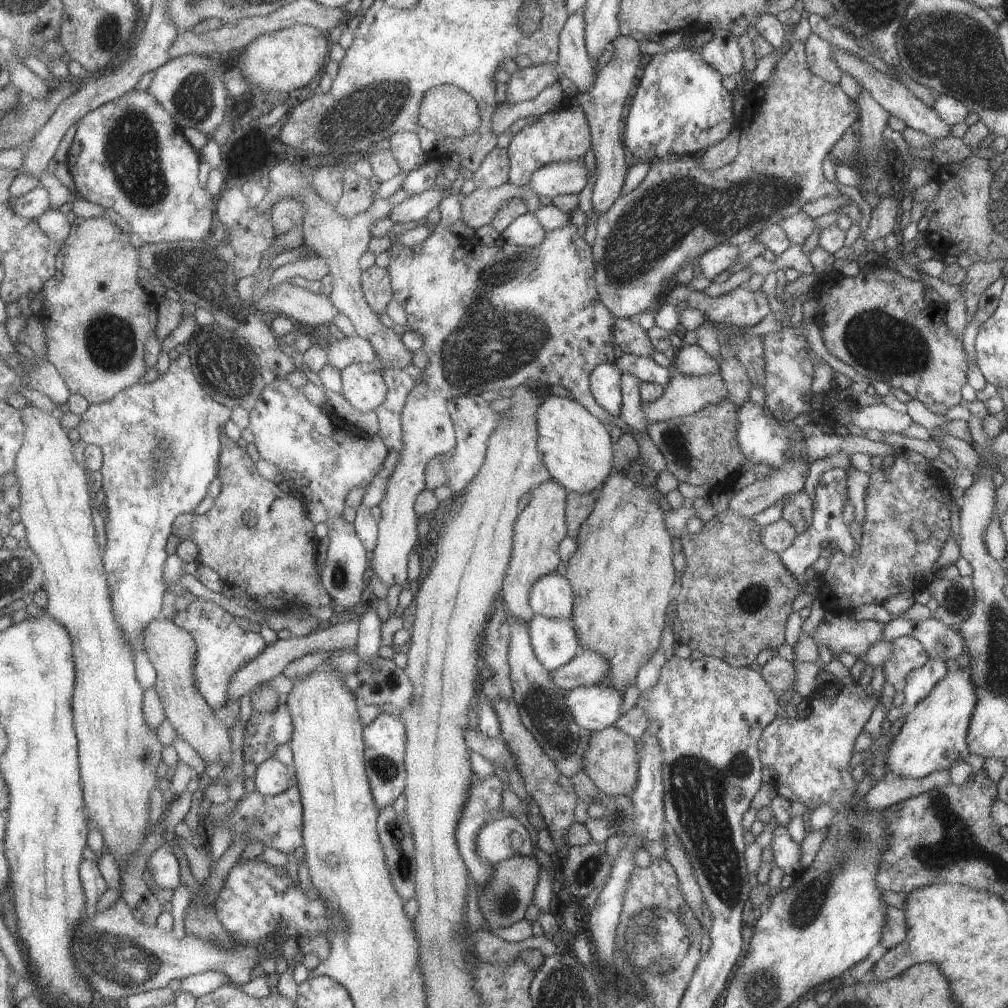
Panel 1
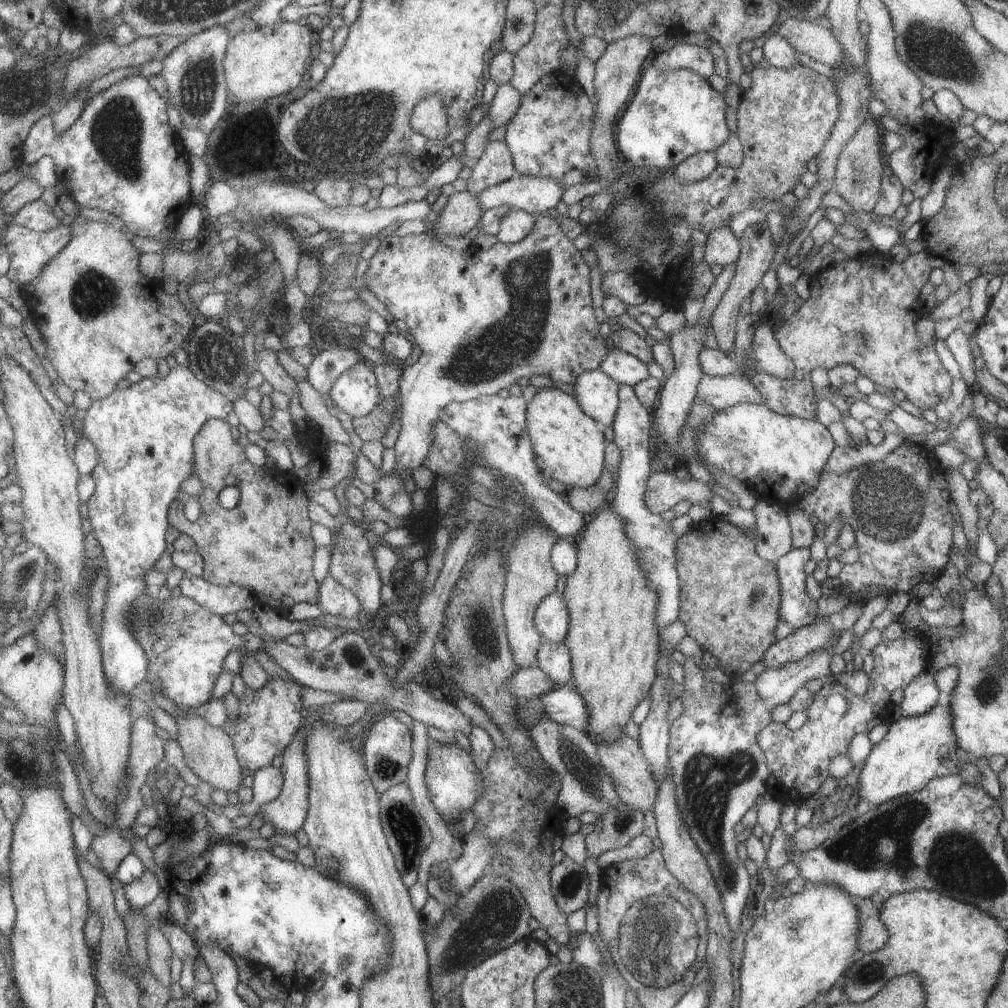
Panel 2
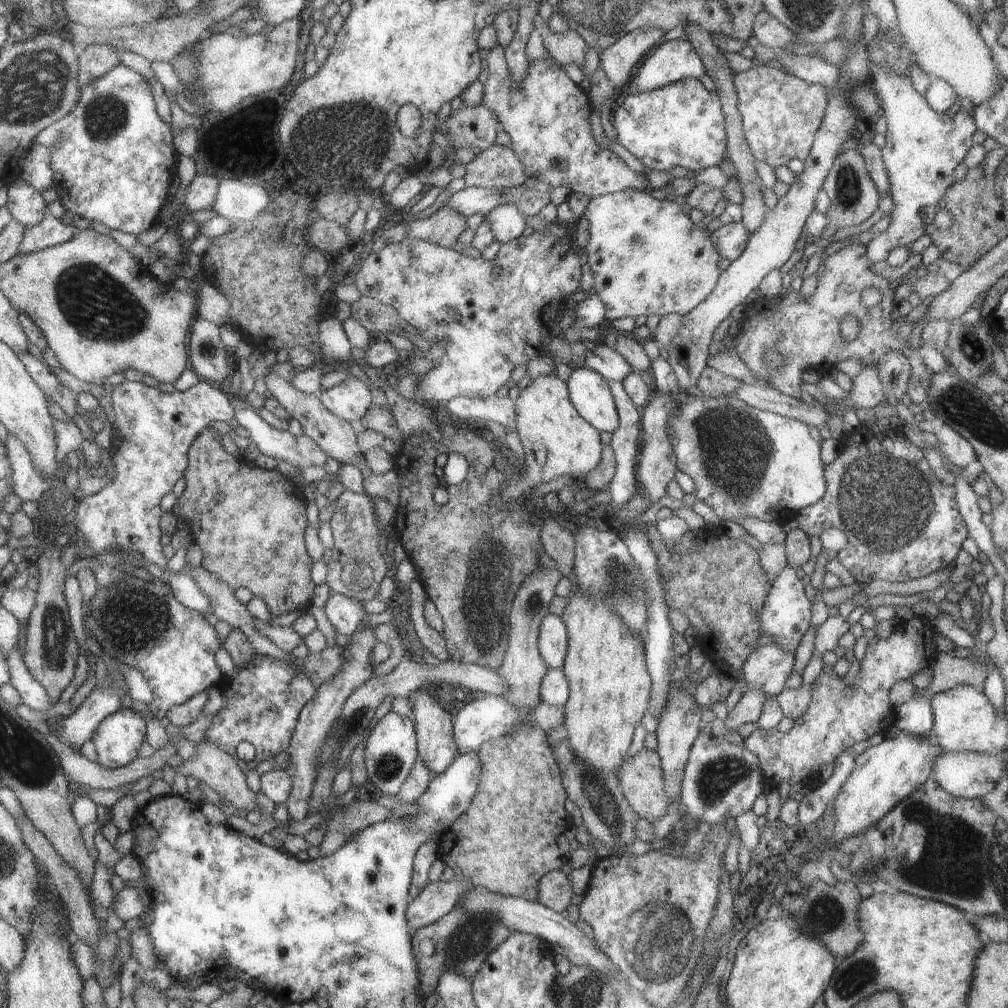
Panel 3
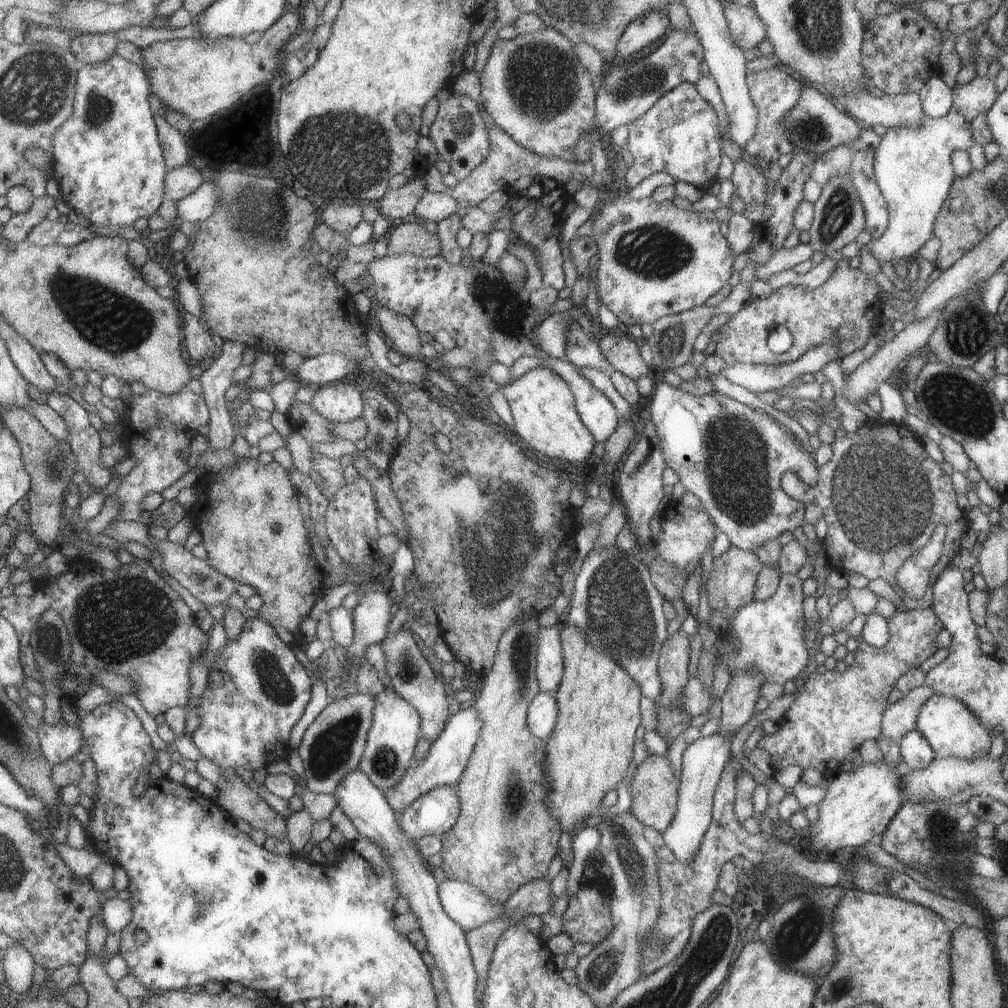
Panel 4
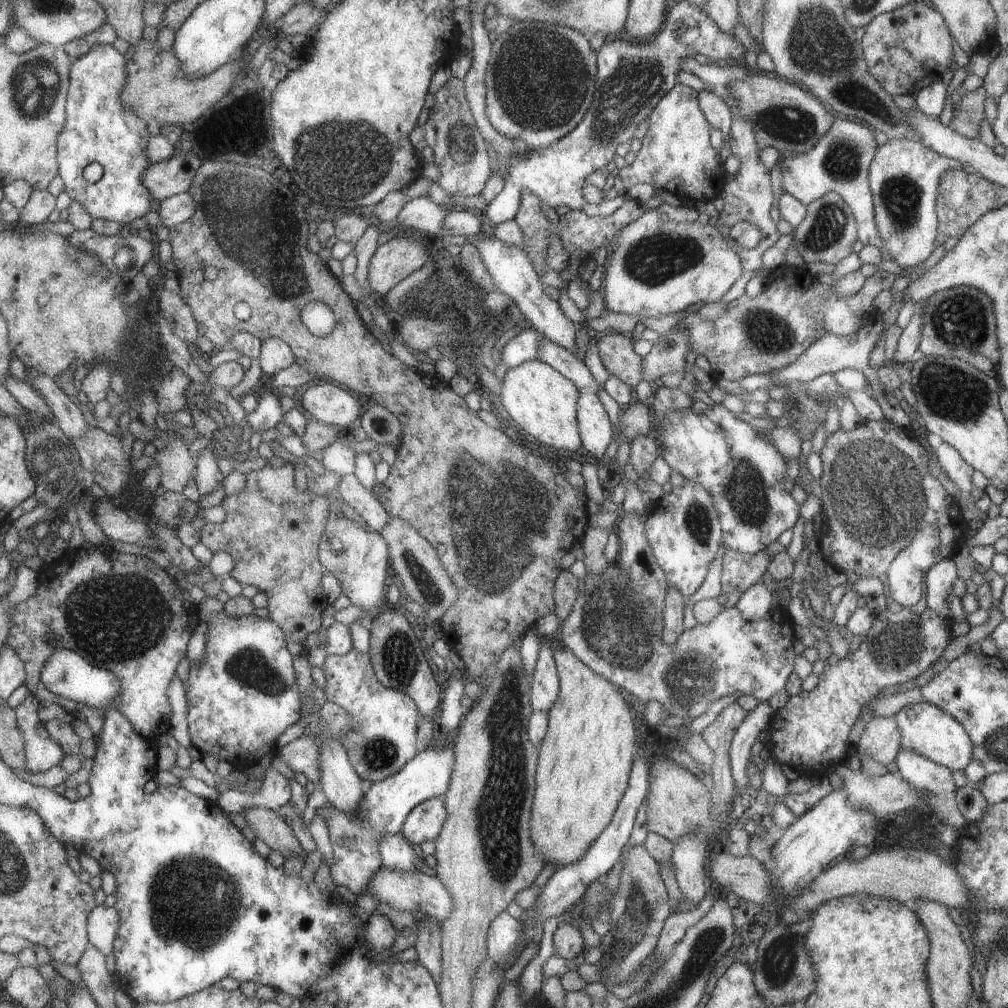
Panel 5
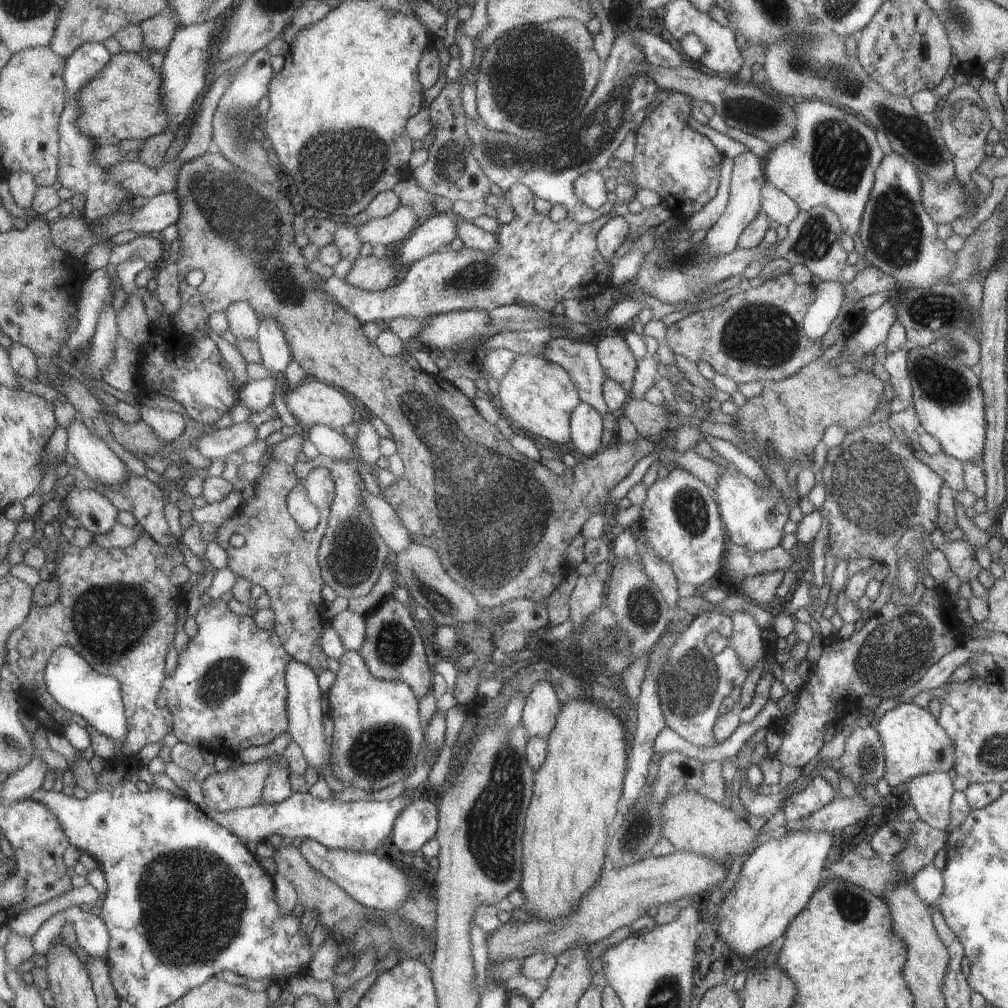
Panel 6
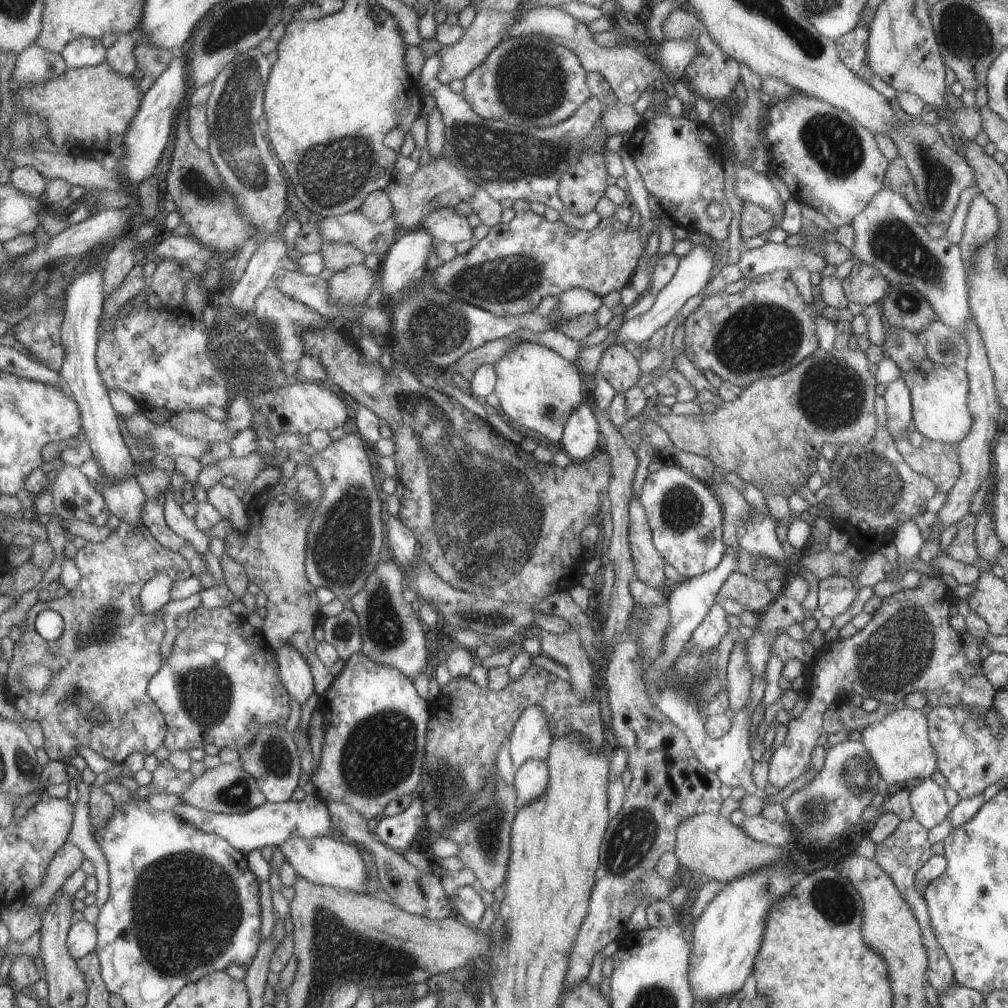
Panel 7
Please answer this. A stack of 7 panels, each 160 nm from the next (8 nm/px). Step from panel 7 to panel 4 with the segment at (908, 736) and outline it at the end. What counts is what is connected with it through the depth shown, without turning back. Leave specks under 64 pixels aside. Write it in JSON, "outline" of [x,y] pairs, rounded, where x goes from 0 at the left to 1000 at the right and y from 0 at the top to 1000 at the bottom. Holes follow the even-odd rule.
{"outline":[[[926,688],[914,698],[907,723],[922,737],[930,751],[947,751],[964,755],[977,751],[983,736],[980,725],[950,694]]]}

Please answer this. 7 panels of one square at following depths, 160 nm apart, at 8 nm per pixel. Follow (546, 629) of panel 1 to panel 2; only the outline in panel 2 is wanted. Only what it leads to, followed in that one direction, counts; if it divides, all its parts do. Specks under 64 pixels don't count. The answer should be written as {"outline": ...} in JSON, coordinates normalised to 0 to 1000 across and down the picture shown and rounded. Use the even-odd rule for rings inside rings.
{"outline":[[[536,633],[536,640],[532,647],[532,660],[551,680],[551,683],[566,681],[566,654],[560,637],[544,638]]]}

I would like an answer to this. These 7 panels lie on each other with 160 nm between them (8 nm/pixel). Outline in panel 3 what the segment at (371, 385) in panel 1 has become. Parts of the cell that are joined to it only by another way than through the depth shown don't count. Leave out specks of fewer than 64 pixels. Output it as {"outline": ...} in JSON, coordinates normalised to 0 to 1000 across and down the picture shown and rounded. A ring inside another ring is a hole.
{"outline":[[[348,371],[340,379],[314,389],[324,408],[352,422],[369,401],[364,382]]]}

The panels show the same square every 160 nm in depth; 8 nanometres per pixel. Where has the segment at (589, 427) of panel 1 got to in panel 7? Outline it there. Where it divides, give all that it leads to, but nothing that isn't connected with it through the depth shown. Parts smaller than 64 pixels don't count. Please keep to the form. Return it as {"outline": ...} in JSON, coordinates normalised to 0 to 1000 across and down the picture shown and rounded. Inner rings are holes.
{"outline":[[[521,335],[521,338],[511,340],[503,349],[500,349],[489,363],[492,371],[489,390],[495,398],[500,416],[511,425],[529,427],[549,438],[555,438],[564,412],[579,399],[576,393],[576,383],[578,383],[576,373],[569,360],[558,355],[553,349]]]}

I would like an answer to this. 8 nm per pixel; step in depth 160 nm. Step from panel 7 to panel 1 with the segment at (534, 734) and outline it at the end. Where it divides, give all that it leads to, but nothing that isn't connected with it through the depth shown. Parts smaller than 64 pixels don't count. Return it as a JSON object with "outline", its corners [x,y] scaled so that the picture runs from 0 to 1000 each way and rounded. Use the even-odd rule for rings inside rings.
{"outline":[[[553,567],[532,575],[525,586],[525,601],[530,610],[544,614],[564,614],[567,610],[567,585]]]}

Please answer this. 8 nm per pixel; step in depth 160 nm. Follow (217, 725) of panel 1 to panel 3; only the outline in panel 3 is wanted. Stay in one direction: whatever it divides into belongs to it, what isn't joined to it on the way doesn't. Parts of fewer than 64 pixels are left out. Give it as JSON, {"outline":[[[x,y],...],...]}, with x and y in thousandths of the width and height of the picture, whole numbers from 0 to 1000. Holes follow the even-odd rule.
{"outline":[[[199,734],[194,740],[194,749],[191,754],[182,755],[178,762],[172,762],[174,766],[185,770],[193,771],[197,777],[203,777],[210,782],[219,792],[220,796],[229,798],[235,804],[241,803],[245,807],[248,804],[256,804],[253,788],[245,781],[243,777],[243,767],[237,762],[237,759],[220,743],[215,742],[211,737],[205,737]]]}

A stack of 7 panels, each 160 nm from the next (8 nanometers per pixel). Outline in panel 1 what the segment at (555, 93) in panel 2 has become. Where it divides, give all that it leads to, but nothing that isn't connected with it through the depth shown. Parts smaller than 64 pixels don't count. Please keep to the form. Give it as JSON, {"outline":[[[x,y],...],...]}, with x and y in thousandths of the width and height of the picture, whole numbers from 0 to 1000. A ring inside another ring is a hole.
{"outline":[[[569,95],[563,98],[562,104],[557,105],[557,101],[555,105],[531,116],[527,123],[520,124],[508,134],[502,150],[506,161],[504,181],[509,185],[521,186],[527,172],[535,166],[555,160],[578,159],[580,152],[585,149],[585,129],[580,112],[569,102]]]}

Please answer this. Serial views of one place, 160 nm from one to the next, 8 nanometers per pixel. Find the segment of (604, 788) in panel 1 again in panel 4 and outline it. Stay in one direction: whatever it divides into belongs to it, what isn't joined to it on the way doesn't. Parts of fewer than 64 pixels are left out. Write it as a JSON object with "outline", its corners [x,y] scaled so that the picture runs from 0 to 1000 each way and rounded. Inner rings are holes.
{"outline":[[[644,749],[629,766],[626,778],[624,806],[639,819],[657,826],[668,813],[673,793],[673,776],[661,749]]]}

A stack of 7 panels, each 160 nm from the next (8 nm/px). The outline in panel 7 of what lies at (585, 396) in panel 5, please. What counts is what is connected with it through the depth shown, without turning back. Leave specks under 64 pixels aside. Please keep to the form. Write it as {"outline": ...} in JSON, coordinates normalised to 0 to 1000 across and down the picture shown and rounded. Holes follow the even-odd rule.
{"outline":[[[574,402],[563,416],[558,427],[559,446],[566,457],[579,457],[592,447],[595,427],[586,405]]]}

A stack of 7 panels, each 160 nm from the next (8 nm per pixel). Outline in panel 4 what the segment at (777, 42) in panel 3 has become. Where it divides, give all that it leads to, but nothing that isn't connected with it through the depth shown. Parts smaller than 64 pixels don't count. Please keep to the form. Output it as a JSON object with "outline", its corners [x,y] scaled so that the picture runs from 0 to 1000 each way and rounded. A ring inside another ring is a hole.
{"outline":[[[718,4],[718,19],[727,44],[735,50],[747,50],[760,38],[758,26],[749,10],[743,5]]]}

